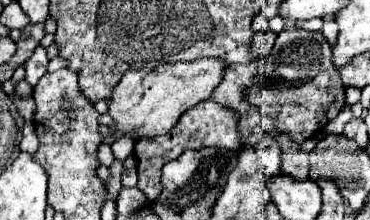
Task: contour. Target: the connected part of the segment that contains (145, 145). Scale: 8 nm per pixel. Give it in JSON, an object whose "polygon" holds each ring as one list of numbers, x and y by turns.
{"polygon":[[205,100,199,102,197,106,193,106,191,110,187,110,179,122,175,124,175,128,163,136,157,138,141,138,135,144,135,158,137,158,137,168,139,168,139,184,137,188,143,190,143,194,149,200,155,200,161,192,161,168,179,158,185,150,199,150,205,146,221,146,221,148,237,148,241,146,239,136,237,136,237,116,231,114,231,110,225,110,223,106,215,104,213,100]]}

